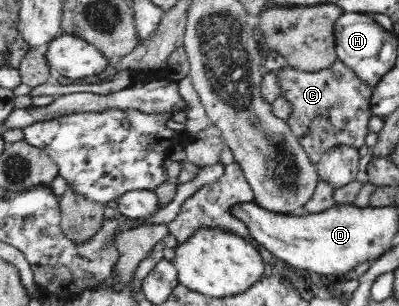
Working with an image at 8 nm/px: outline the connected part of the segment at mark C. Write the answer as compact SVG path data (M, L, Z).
M341 61L315 72L296 70L288 65L275 72L280 98L290 104L289 116L285 119L290 131L301 143L309 160L316 165L331 147L344 144L364 151L368 123L374 115L372 110L373 90L364 85L354 72Z

